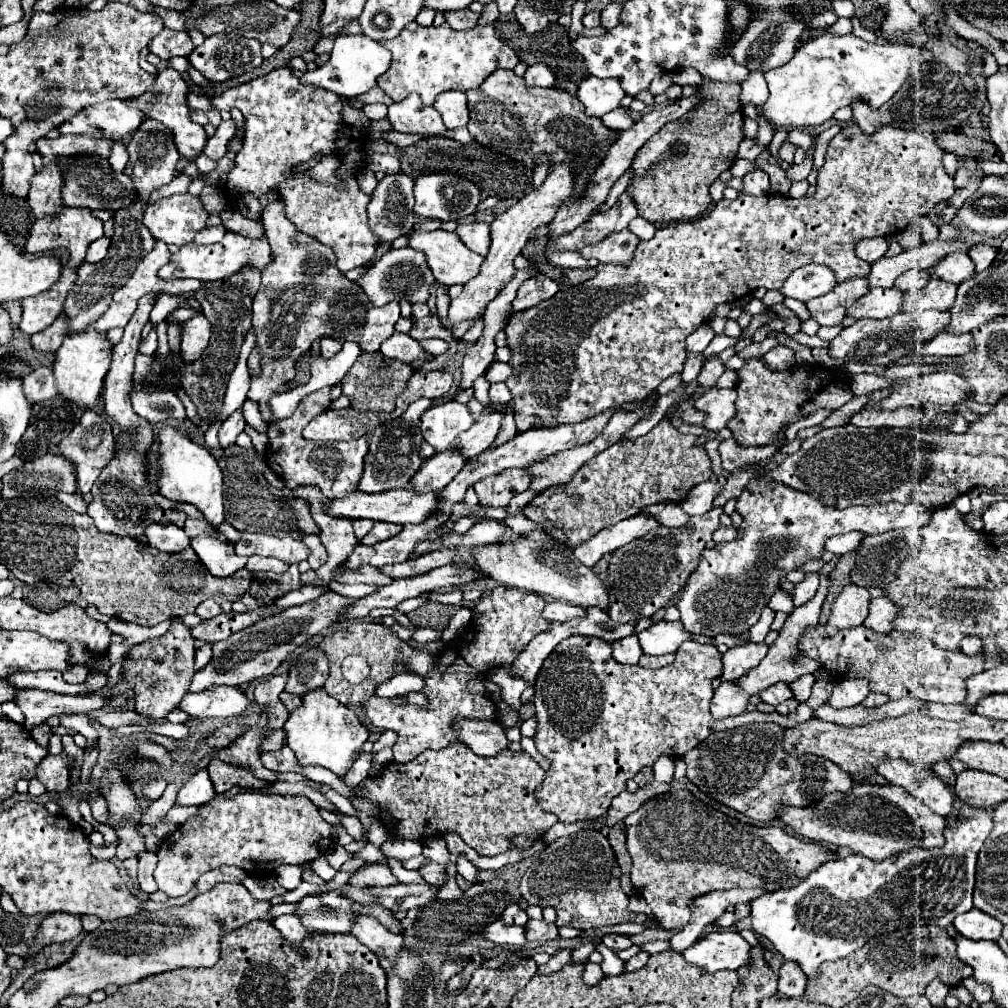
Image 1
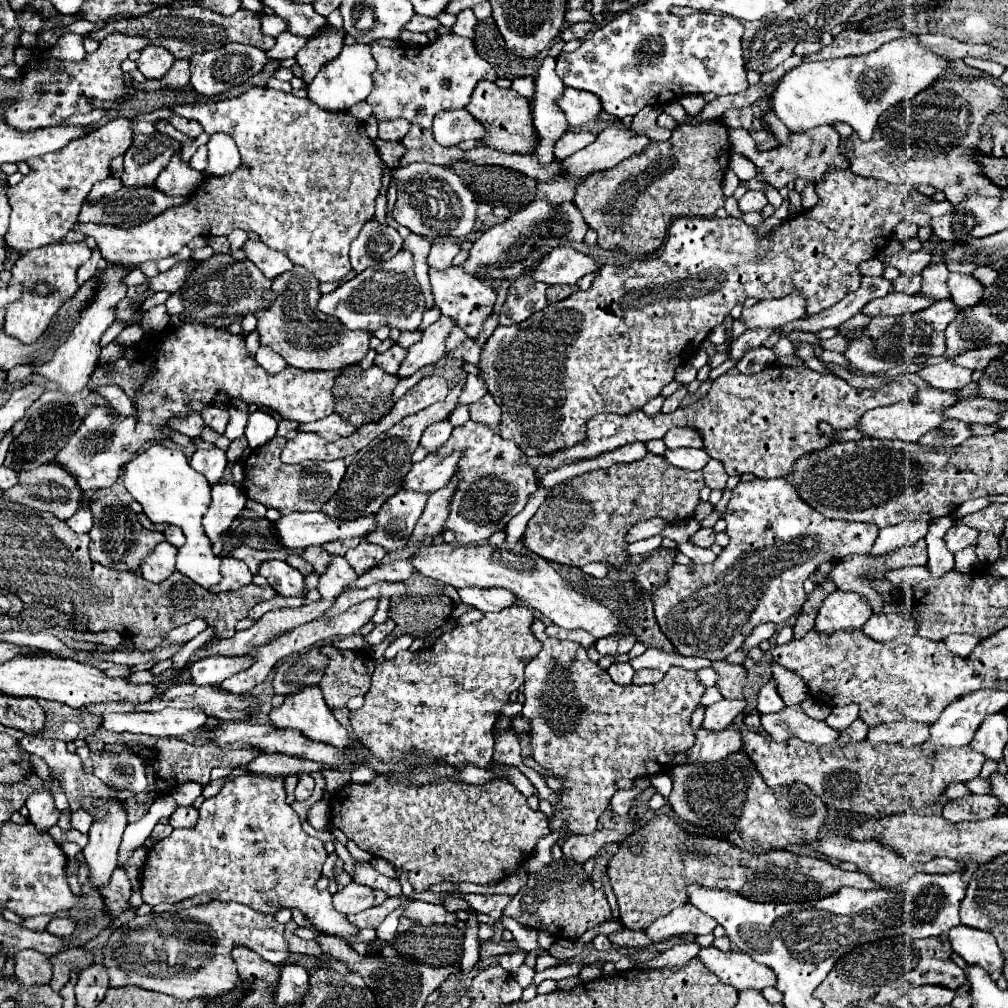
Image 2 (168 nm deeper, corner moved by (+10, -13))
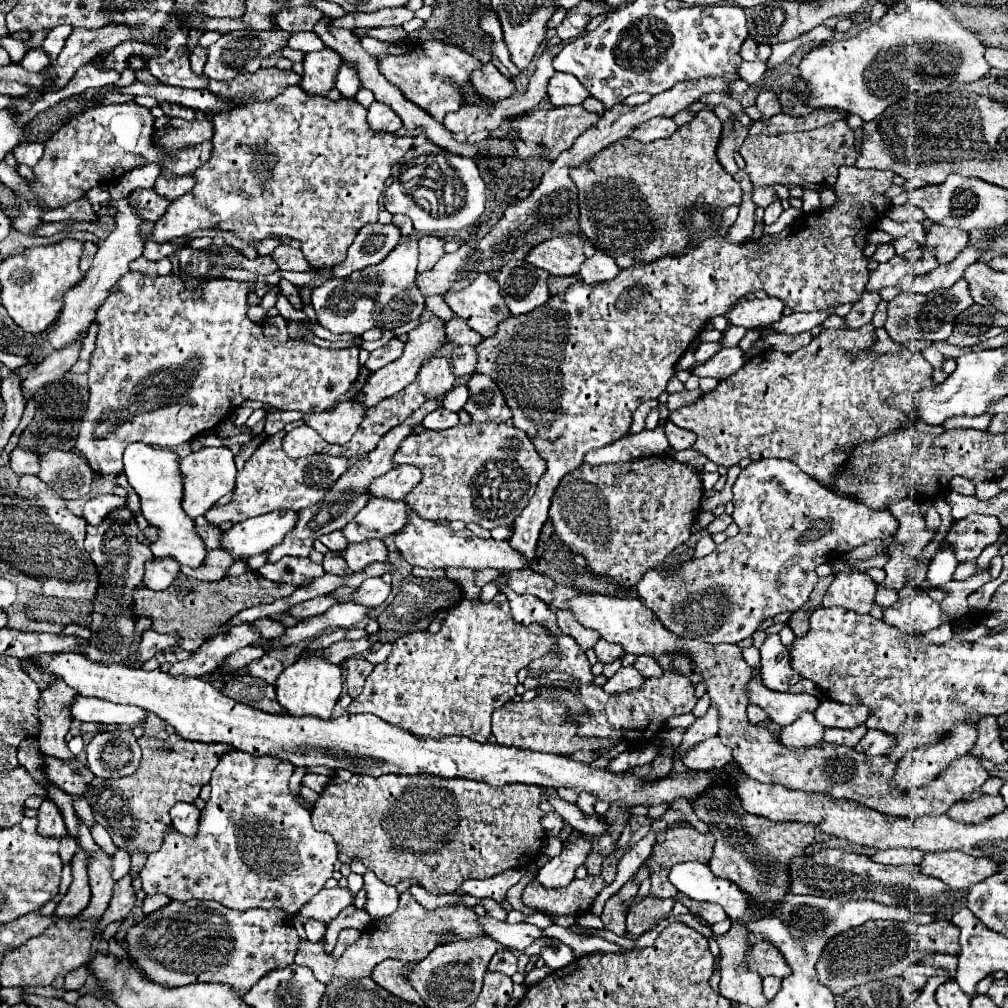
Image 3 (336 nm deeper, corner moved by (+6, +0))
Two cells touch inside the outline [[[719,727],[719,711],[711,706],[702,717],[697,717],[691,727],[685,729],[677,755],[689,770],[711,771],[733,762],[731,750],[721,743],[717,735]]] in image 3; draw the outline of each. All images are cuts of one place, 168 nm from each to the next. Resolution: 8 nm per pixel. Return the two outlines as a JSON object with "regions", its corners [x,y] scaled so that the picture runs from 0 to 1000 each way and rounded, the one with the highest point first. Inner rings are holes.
{"regions":[[[[703,701],[702,705],[696,710],[691,711],[690,716],[683,721],[677,733],[677,738],[672,745],[672,749],[677,751],[679,746],[685,741],[690,740],[698,733],[703,733],[711,728],[714,721],[713,705],[711,701]]],[[[708,729],[690,740],[685,741],[676,751],[677,757],[688,765],[705,765],[716,762],[727,756],[727,750],[722,740],[715,737],[713,729]]]]}

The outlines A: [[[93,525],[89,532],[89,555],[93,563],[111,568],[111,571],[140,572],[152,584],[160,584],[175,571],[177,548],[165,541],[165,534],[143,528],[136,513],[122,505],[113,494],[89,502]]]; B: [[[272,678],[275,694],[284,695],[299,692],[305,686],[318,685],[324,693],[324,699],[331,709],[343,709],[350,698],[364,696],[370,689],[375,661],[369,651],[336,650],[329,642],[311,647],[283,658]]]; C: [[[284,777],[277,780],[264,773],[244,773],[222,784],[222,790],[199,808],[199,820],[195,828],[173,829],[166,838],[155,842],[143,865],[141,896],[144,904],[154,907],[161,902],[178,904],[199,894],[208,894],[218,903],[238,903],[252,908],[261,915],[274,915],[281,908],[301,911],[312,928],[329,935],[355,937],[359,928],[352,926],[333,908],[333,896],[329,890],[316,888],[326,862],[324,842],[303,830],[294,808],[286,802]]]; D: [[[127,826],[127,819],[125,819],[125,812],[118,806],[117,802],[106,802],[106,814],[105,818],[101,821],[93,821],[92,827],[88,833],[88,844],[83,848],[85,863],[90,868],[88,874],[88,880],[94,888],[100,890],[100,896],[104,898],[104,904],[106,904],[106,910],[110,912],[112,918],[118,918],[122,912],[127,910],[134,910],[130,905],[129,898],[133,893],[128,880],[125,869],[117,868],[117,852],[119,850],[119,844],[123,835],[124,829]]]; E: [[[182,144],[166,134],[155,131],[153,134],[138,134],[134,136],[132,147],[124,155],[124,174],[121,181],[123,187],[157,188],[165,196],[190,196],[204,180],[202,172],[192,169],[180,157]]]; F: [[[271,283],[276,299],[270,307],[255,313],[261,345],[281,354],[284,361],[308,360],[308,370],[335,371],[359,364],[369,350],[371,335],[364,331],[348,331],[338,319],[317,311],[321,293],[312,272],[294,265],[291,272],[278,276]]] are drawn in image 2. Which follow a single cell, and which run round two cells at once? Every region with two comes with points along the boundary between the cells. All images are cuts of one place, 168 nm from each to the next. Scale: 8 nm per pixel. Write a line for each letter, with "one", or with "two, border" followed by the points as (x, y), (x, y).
A: two, border (164, 541), (161, 541), (139, 565), (139, 571)
B: two, border (317, 648), (328, 658), (324, 673), (317, 684)
C: one
D: two, border (116, 866), (110, 880), (100, 891)
E: two, border (179, 151), (158, 174), (153, 181), (153, 185)
F: one

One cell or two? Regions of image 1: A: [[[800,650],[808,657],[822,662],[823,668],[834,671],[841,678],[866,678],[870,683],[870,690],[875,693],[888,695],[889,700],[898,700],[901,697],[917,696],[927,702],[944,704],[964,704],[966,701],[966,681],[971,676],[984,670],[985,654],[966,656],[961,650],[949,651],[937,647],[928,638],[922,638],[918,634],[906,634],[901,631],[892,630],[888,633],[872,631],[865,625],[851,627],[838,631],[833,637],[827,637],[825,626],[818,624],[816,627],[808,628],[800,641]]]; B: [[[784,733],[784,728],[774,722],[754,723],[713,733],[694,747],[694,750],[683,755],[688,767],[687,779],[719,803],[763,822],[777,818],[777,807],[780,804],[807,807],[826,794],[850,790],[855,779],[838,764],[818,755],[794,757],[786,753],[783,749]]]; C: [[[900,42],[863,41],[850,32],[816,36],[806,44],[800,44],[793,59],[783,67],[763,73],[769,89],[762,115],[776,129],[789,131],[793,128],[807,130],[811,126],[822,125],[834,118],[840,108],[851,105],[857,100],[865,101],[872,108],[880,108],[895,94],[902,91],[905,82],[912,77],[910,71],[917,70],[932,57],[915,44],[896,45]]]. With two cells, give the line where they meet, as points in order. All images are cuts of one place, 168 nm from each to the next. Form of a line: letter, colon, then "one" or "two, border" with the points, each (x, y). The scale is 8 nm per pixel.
A: one
B: one
C: one

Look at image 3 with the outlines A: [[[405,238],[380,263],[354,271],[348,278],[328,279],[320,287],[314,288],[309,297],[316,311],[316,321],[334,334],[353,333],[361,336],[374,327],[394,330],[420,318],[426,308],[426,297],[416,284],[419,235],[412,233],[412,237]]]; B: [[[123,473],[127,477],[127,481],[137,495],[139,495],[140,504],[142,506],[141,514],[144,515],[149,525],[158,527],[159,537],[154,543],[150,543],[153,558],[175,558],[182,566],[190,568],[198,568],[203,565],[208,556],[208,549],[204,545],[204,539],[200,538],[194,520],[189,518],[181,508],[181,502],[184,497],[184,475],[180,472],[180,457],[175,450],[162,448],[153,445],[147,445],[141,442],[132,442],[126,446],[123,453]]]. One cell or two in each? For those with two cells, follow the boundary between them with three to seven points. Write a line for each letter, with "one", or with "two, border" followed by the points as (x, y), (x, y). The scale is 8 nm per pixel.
A: one
B: one

